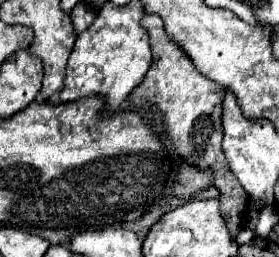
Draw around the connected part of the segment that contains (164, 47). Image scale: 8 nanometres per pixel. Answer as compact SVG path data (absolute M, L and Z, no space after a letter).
M145 16L143 26L149 32L151 50L153 50L153 64L149 72L145 74L145 80L133 90L131 102L135 109L157 110L163 112L163 122L167 126L167 134L171 142L175 144L179 156L197 168L213 168L215 180L213 184L221 190L221 214L227 222L227 228L231 230L231 236L235 238L237 232L245 224L245 206L247 206L247 192L243 192L243 186L237 182L235 174L229 170L227 158L221 150L221 138L223 138L223 126L221 126L221 112L223 112L223 96L227 92L225 86L219 86L211 78L197 72L191 58L181 50L177 42L173 42L165 28L163 20L159 16Z

